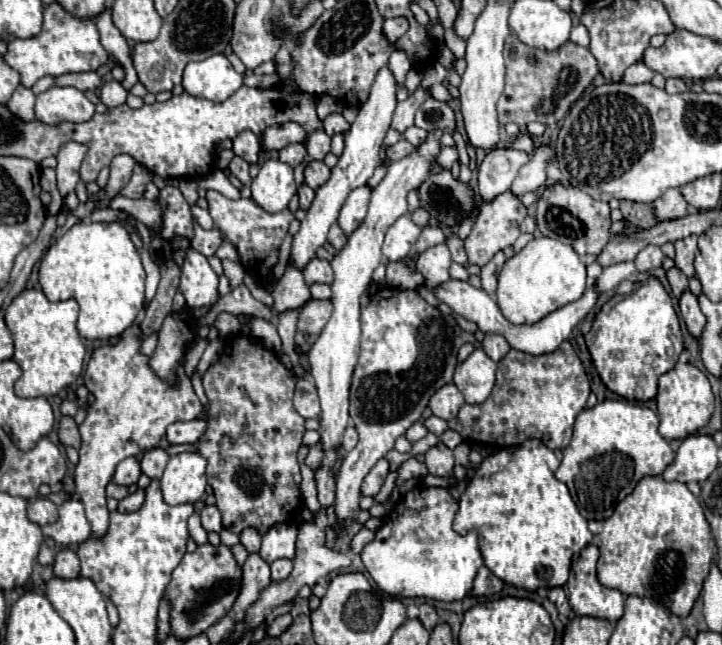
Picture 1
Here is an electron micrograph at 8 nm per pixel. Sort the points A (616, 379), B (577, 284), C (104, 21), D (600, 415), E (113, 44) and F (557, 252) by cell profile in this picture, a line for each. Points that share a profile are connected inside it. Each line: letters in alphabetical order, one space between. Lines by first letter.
A
B F
C E
D

